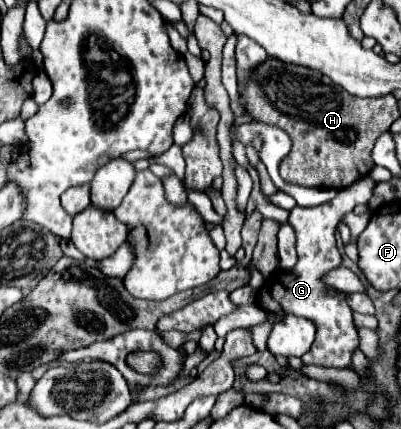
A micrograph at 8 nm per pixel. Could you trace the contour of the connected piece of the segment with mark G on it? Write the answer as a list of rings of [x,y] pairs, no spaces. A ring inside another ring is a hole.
[[[362,178],[354,182],[348,188],[342,188],[334,200],[304,208],[296,206],[290,210],[290,224],[296,232],[296,250],[298,250],[298,262],[292,270],[274,272],[266,286],[258,292],[258,306],[266,312],[280,312],[280,314],[292,314],[308,318],[316,324],[316,340],[312,348],[302,356],[302,362],[316,364],[316,366],[332,366],[332,368],[350,368],[352,366],[352,354],[360,348],[360,336],[354,326],[352,308],[348,306],[346,292],[330,288],[322,278],[330,270],[338,268],[342,264],[342,256],[336,248],[334,232],[340,222],[340,218],[354,210],[358,204],[366,204],[372,198],[372,186],[374,180]],[[336,292],[336,294],[332,294]]]

